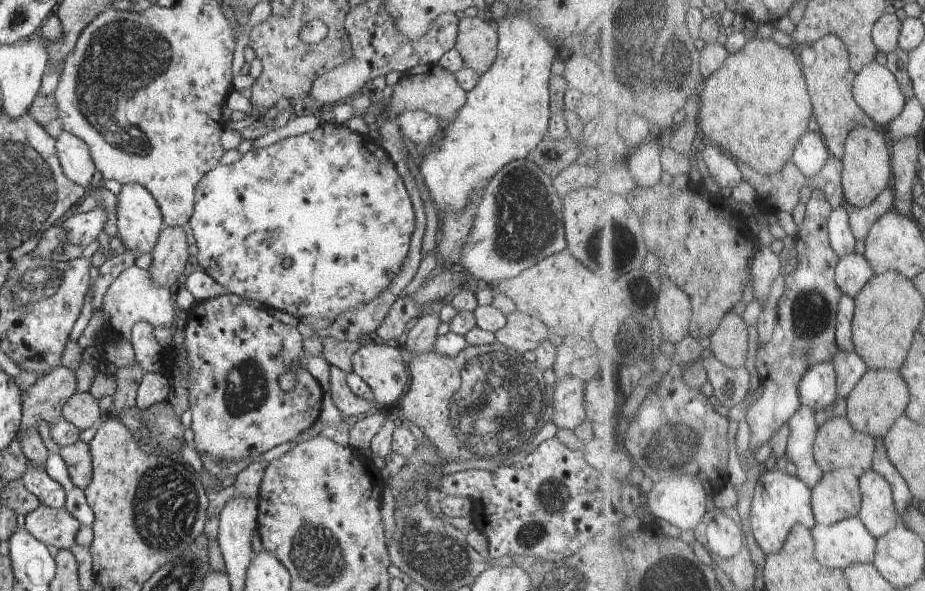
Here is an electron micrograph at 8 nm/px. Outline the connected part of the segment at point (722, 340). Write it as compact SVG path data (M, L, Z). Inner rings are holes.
M730 313L712 335L712 350L724 364L737 369L748 362L750 342L750 324L744 315Z

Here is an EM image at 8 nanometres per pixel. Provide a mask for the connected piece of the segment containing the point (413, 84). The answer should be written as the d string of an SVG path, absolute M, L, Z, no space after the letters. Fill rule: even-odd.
M437 63L431 64L429 73L428 68L422 72L422 66L418 66L416 72L417 75L411 75L410 71L403 73L393 86L392 106L396 106L399 111L424 111L435 116L443 126L454 122L458 110L467 100L467 92L460 88L456 74L440 67Z

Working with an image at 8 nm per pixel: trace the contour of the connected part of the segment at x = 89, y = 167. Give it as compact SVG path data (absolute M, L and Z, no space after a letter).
M63 130L56 139L56 148L64 176L80 186L88 186L96 167L86 142Z

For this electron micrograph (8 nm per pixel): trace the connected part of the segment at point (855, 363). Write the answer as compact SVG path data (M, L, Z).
M841 350L833 363L836 365L840 379L840 396L838 398L849 399L871 368L858 351L844 352Z

